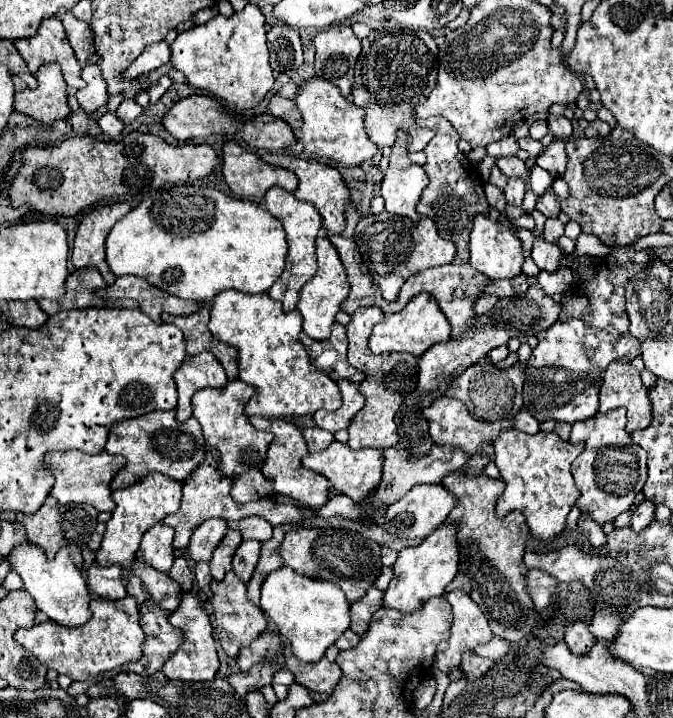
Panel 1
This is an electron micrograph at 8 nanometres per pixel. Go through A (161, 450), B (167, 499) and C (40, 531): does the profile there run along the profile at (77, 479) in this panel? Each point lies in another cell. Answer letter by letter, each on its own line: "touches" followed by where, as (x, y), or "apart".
A: touches (120, 469)
B: touches (113, 501)
C: touches (74, 502)

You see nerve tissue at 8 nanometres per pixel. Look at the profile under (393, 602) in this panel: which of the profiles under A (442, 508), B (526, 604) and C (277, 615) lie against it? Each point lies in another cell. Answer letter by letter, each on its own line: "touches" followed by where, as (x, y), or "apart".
A: touches (434, 530)
B: touches (456, 542)
C: apart

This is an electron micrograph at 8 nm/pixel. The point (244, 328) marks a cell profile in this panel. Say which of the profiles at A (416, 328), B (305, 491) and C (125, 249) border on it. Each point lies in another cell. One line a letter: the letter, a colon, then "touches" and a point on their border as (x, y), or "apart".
A: apart
B: touches (267, 416)
C: touches (237, 290)

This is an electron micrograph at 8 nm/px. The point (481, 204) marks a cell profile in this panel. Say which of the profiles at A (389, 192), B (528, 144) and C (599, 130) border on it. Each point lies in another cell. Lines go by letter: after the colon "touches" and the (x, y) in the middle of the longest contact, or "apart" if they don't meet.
A: touches (422, 190)
B: apart
C: apart

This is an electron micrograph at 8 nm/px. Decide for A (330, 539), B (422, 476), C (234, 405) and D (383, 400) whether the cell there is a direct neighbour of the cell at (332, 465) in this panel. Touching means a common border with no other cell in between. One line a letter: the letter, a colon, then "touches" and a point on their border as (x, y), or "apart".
A: apart
B: touches (381, 470)
C: apart
D: touches (363, 447)

